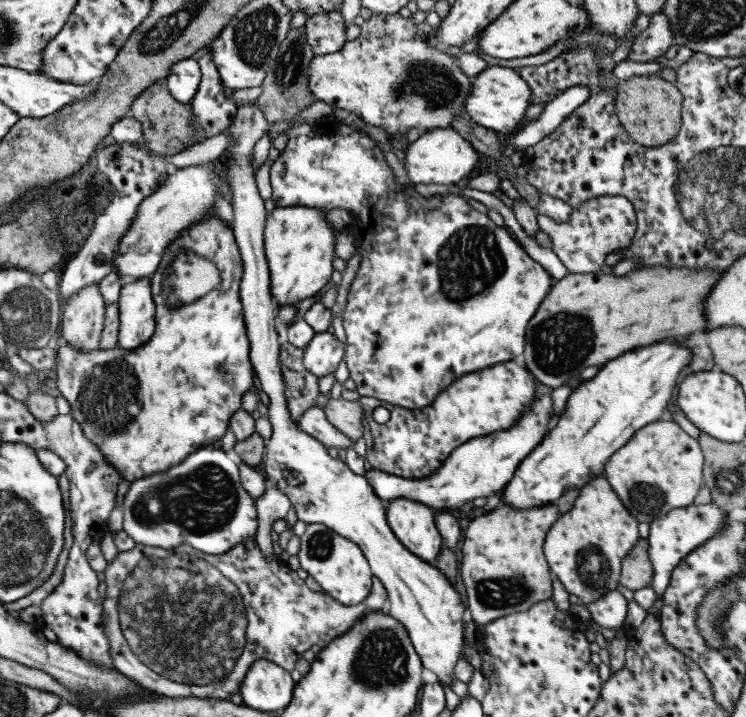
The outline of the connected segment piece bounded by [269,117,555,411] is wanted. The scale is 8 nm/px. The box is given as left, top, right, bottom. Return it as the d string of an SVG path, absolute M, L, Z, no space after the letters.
M326 117L314 123L300 123L291 127L288 131L285 148L269 168L270 200L275 208L307 206L317 208L317 210L324 213L331 209L340 209L355 217L352 222L357 222L359 226L361 224L369 226L370 222L373 222L375 230L377 228L379 230L381 228L391 230L391 232L373 232L373 236L370 236L369 233L369 239L373 238L373 254L369 254L369 258L361 258L361 264L359 263L348 288L342 313L343 334L347 339L344 345L343 360L349 372L349 378L353 380L355 391L360 397L376 398L413 411L427 407L447 384L451 384L455 378L459 378L467 372L475 372L475 370L481 370L481 368L487 368L487 366L493 366L493 364L499 364L499 362L520 359L525 345L525 342L523 342L525 327L555 280L538 262L527 256L527 253L505 226L497 226L486 214L472 210L468 202L459 195L436 194L430 198L423 198L423 196L415 193L412 186L395 183L391 169L385 163L383 154L378 149L377 144L365 133L360 132L359 129L345 126L335 118Z

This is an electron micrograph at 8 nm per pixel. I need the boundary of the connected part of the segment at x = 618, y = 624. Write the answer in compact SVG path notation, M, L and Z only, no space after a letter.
M609 590L596 601L587 603L587 610L594 621L601 628L620 630L624 628L626 616L626 601L619 590Z

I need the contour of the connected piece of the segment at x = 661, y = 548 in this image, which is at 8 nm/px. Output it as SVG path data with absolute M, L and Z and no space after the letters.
M710 501L707 504L691 504L686 507L675 508L675 510L667 512L663 518L648 523L649 529L646 541L649 563L653 568L650 588L657 594L657 597L663 595L667 584L670 582L671 572L678 566L679 562L689 552L693 552L695 548L703 544L705 540L716 535L720 531L725 517L727 517L727 513L721 513L721 508Z

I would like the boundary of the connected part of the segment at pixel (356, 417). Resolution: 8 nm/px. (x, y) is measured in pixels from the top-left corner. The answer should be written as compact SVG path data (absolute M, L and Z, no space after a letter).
M329 397L325 408L323 408L326 419L347 438L354 441L363 434L362 414L364 410L358 401L347 401L332 399Z

